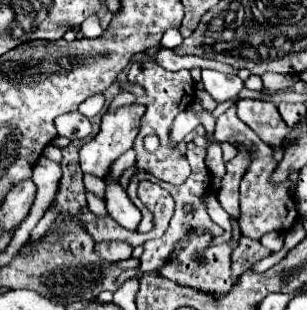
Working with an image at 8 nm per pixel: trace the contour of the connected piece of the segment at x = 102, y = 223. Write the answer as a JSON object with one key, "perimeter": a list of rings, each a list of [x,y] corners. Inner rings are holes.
{"perimeter":[[[88,209],[84,211],[84,223],[94,241],[126,241],[132,247],[138,247],[144,241],[148,241],[146,233],[126,231],[112,217],[96,217]]]}

